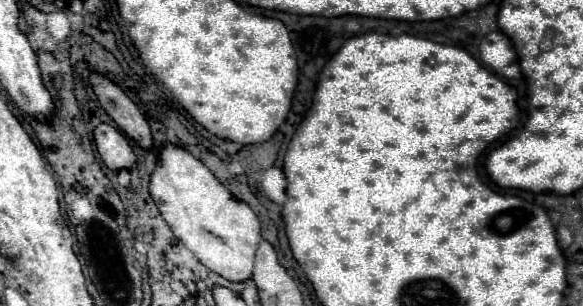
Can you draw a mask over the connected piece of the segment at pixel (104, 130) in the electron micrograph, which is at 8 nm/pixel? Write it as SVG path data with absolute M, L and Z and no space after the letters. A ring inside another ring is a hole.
M99 124L93 130L93 136L97 152L109 170L119 172L119 170L131 170L135 166L133 148L117 128L113 128L111 124Z

